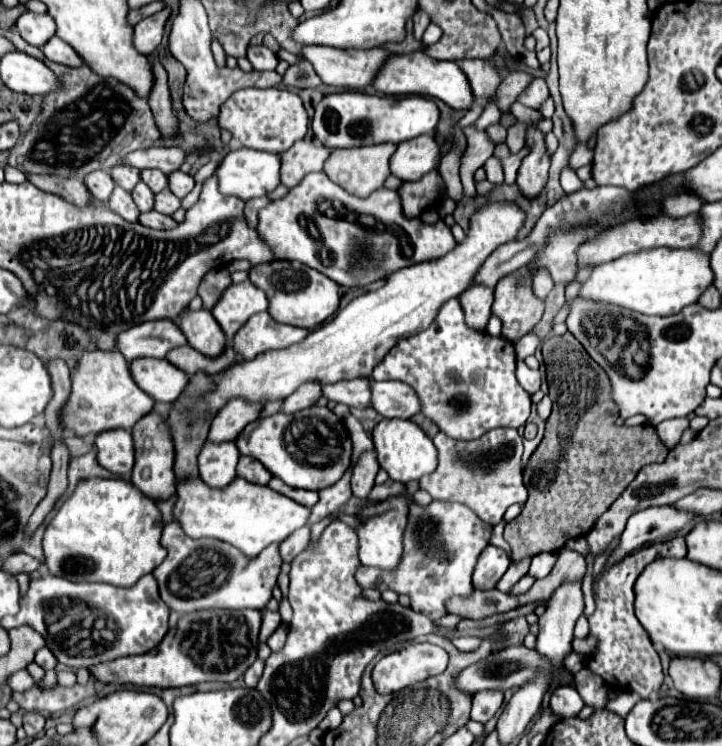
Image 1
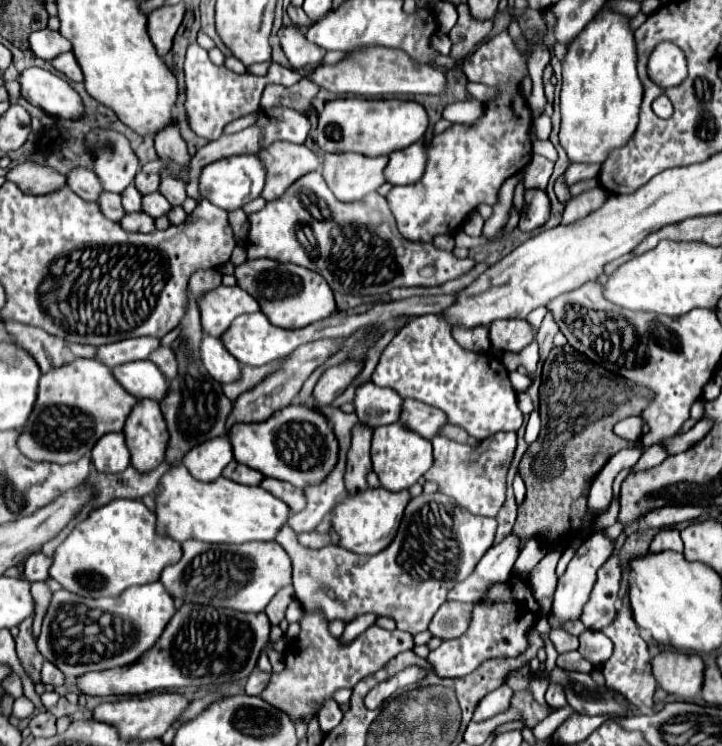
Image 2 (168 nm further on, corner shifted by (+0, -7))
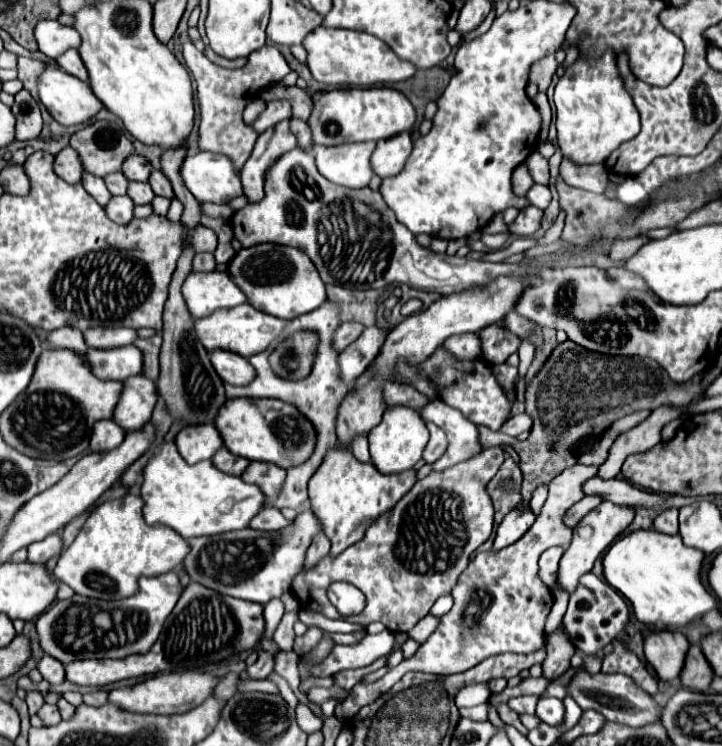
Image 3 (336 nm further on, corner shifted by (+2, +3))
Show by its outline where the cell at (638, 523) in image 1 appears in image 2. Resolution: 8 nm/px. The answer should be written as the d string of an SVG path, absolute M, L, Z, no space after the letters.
M611 556L597 574L597 582L579 620L587 630L603 630L617 616L617 592L621 582L619 558Z

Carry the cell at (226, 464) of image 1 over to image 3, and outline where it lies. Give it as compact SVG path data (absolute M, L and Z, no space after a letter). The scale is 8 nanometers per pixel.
M201 424L183 428L177 434L175 444L185 462L197 464L201 460L211 460L213 454L223 448L223 438L213 424Z

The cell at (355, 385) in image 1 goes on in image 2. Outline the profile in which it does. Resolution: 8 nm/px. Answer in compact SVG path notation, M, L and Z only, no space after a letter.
M367 382L357 388L357 396L353 404L357 408L359 422L377 428L399 420L403 398L391 388L381 388L375 386L373 382Z

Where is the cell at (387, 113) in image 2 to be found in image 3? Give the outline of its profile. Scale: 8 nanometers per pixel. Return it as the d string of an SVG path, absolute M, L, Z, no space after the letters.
M339 88L323 92L309 116L313 144L337 146L347 142L385 140L409 132L415 124L415 108L407 96L395 88Z

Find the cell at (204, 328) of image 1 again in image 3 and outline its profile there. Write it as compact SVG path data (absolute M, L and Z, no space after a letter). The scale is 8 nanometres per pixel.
M213 350L209 352L211 364L223 382L233 386L245 386L255 378L255 368L247 362L247 358L237 356L229 350Z

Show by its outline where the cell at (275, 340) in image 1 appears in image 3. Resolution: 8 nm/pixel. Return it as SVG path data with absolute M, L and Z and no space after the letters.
M245 302L245 304L235 306L231 310L219 310L219 312L213 312L211 316L207 316L207 318L197 318L195 320L195 330L197 330L197 336L205 344L207 350L223 348L223 350L237 352L243 358L249 358L257 352L267 350L267 346L277 336L283 334L285 324L287 324L287 320L281 320L281 318L269 316L265 312L259 312L249 302Z

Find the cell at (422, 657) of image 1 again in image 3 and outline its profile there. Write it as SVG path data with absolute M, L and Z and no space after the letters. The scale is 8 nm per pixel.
M577 464L555 476L549 484L549 498L541 510L541 516L527 530L527 534L499 552L477 554L475 560L471 560L465 572L459 576L459 582L451 592L455 598L453 608L441 618L439 628L429 636L429 640L421 644L411 658L403 660L397 668L393 668L375 684L357 684L351 690L351 696L347 696L335 708L335 716L339 720L349 720L363 706L375 702L381 694L385 694L397 680L400 680L401 674L409 670L449 676L465 672L479 664L483 658L495 654L529 654L539 650L545 640L543 626L553 604L553 594L537 576L537 560L551 546L559 544L567 548L571 544L571 528L563 524L563 514L567 512L567 508L571 508L585 496L581 484L585 484L585 480L593 478L595 474L595 466Z

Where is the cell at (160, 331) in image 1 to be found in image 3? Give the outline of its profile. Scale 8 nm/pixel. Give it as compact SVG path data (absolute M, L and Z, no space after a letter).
M91 328L89 332L83 332L83 336L89 348L109 350L109 348L121 348L121 346L133 344L137 340L137 330L133 328Z

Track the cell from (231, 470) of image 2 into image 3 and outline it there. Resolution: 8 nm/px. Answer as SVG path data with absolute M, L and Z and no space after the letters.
M221 448L221 450L211 458L211 462L213 462L221 472L233 474L233 476L241 476L241 474L245 472L245 468L249 466L249 460L231 454L227 448Z

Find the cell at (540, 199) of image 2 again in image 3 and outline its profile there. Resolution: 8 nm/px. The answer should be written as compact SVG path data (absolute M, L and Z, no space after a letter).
M527 206L527 208L523 208L519 212L515 222L509 226L509 230L513 234L519 234L519 236L533 236L541 226L541 218L543 218L543 210L541 208Z

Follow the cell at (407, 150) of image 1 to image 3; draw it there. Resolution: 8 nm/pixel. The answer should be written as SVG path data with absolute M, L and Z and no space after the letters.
M401 132L401 136L393 136L389 140L377 142L377 150L371 156L373 172L381 178L401 172L411 150L413 150L413 140L409 132Z

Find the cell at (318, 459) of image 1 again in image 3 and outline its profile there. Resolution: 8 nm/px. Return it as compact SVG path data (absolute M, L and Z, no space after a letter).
M233 398L221 408L215 426L229 452L247 460L271 462L281 468L293 468L309 460L317 444L317 430L299 408L277 398Z

